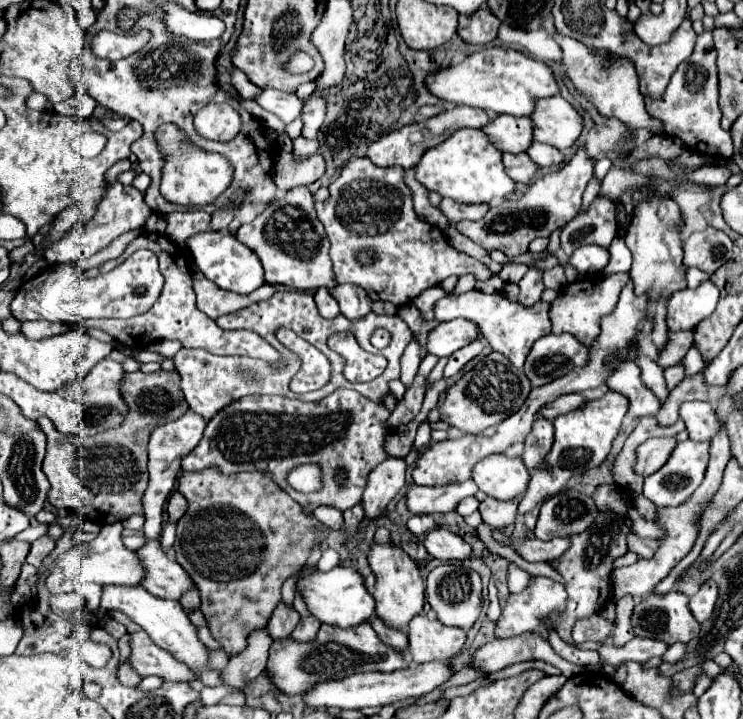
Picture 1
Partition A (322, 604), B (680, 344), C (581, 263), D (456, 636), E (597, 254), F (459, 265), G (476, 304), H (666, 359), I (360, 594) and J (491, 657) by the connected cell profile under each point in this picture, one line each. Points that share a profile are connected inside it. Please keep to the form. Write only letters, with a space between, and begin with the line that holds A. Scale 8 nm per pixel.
A I
B H
C E
D
F
G
J

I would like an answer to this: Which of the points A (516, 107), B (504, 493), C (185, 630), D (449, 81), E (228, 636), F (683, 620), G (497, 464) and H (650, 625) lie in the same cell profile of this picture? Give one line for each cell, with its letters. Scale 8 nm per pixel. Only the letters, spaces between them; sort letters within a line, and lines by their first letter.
A D
B G
C
E
F H

